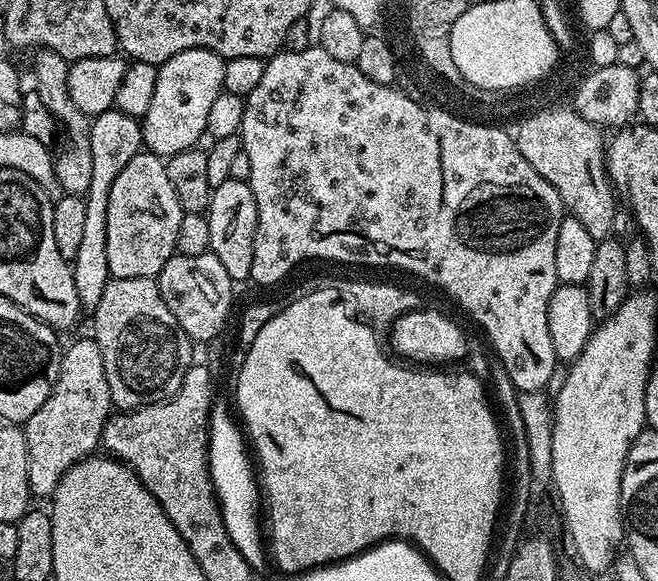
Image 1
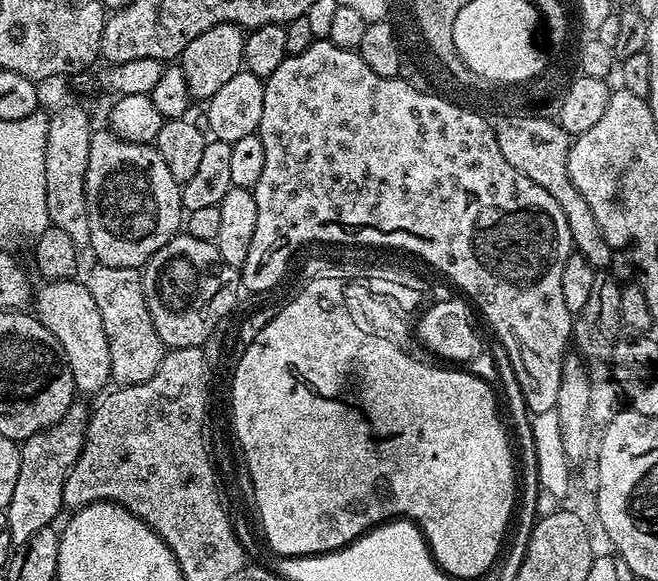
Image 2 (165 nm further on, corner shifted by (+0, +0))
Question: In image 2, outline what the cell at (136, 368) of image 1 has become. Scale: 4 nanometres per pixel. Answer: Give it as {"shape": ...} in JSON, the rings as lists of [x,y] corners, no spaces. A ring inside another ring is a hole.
{"shape":[[[99,262],[93,263],[93,265],[86,277],[86,283],[90,294],[94,294],[94,302],[98,305],[98,314],[102,314],[102,330],[106,330],[106,338],[110,346],[111,383],[116,386],[134,386],[146,382],[158,370],[166,349],[158,338],[158,330],[154,330],[150,310],[144,301],[144,277],[141,269],[106,266]]]}

